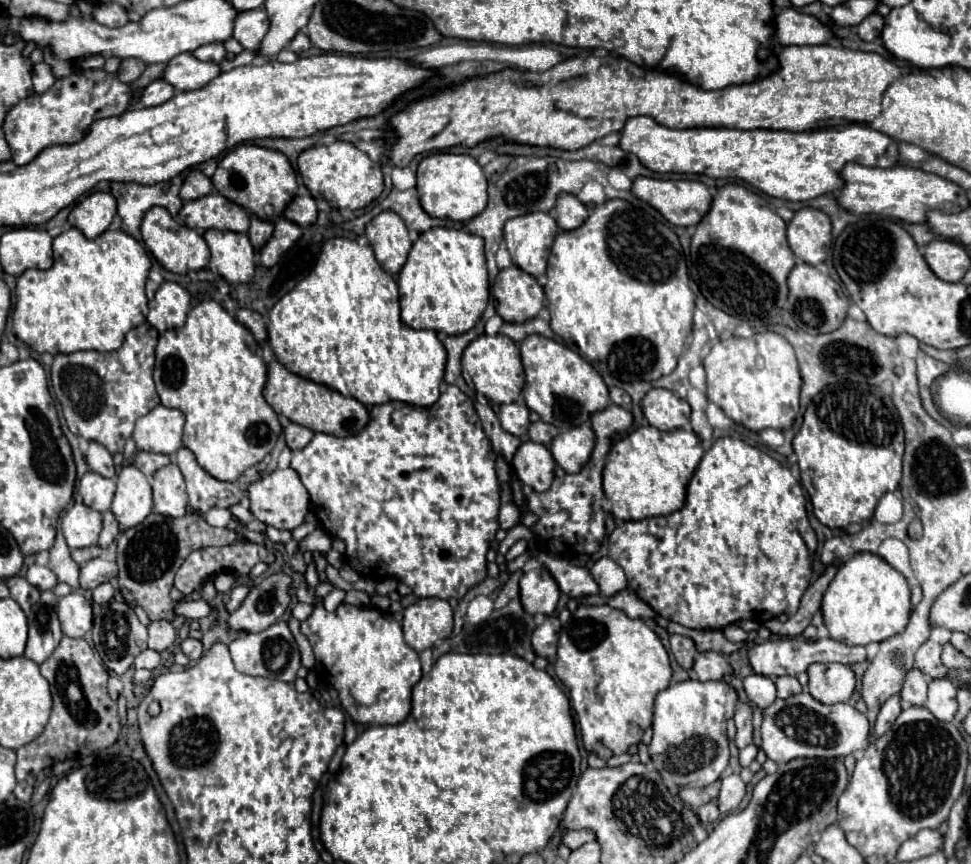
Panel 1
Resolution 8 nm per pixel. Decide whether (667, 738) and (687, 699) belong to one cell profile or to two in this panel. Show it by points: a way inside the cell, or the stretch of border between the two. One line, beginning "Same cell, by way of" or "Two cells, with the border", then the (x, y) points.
Same cell, by way of (671, 718)

